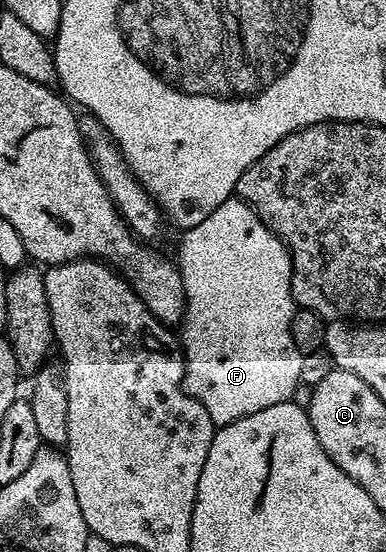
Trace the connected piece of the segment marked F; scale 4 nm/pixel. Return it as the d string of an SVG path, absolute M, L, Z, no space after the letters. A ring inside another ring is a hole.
M237 196L228 198L226 202L219 204L219 208L215 208L215 212L211 212L211 216L207 216L207 220L188 227L182 234L185 235L182 236L181 243L177 246L175 267L180 275L183 295L183 321L179 326L179 346L185 359L185 381L183 383L185 389L189 391L189 395L194 400L203 404L207 416L211 416L214 427L217 428L226 426L228 422L234 422L248 414L259 412L263 408L271 408L280 402L290 401L298 382L301 381L299 368L301 367L302 354L295 348L295 340L291 340L291 332L289 331L295 303L291 292L293 261L289 259L288 246L277 235L269 231L263 224L263 220L259 220L257 213Z

